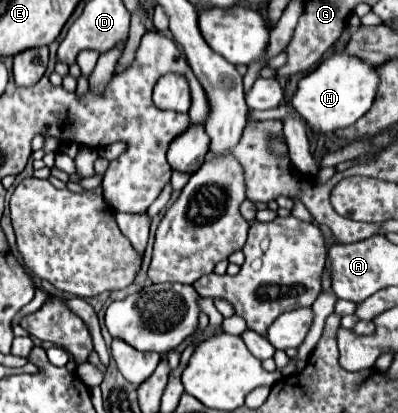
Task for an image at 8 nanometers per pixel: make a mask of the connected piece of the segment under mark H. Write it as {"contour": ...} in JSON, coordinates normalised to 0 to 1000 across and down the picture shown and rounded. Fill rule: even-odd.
{"contour":[[[857,126],[817,140],[791,169],[781,169],[771,184],[751,194],[731,252],[786,320],[827,324],[852,310],[872,310],[892,300],[932,262],[947,228],[947,208],[952,199],[947,199],[942,160]]]}

